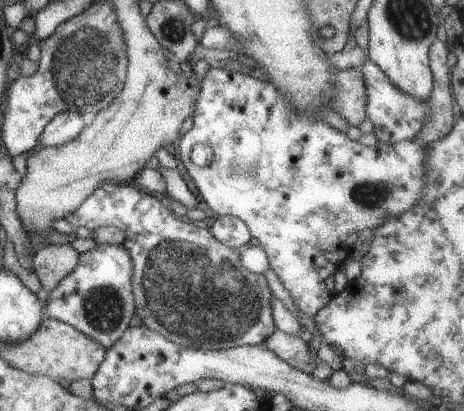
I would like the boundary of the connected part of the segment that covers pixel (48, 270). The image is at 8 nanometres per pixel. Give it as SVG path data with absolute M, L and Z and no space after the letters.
M68 243L67 245L44 244L36 250L29 261L41 287L49 292L57 285L61 277L77 265L78 253Z

